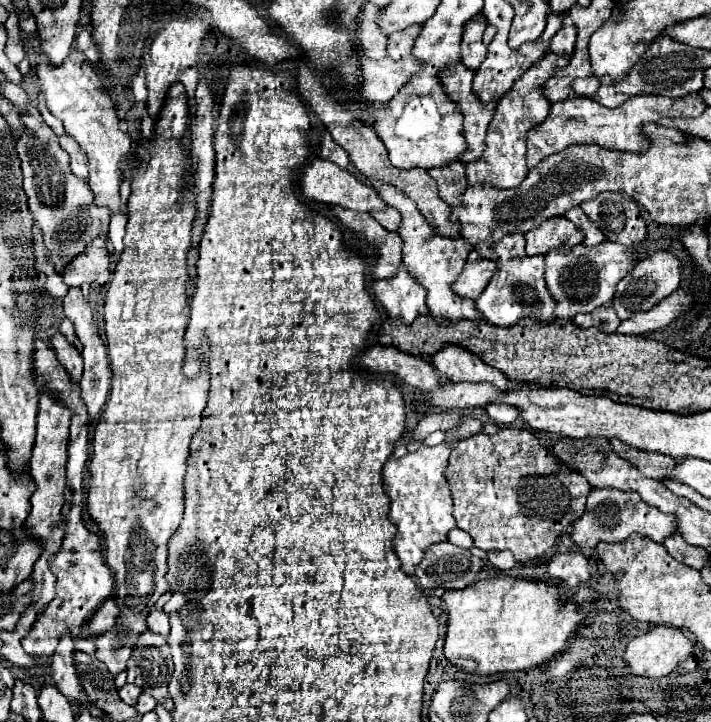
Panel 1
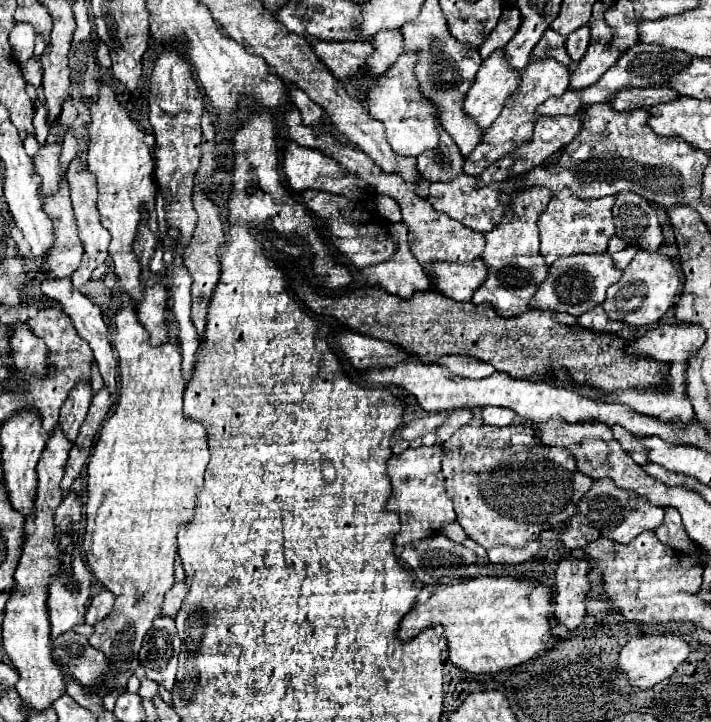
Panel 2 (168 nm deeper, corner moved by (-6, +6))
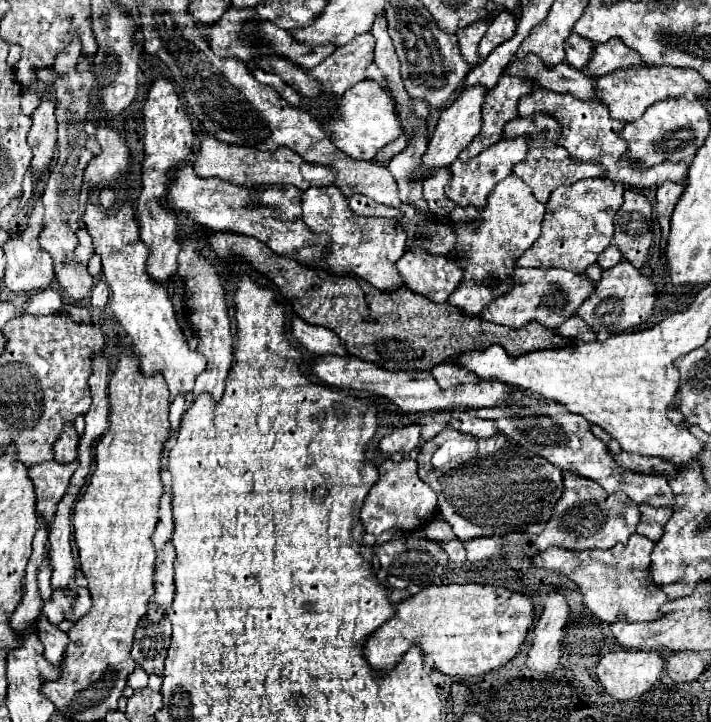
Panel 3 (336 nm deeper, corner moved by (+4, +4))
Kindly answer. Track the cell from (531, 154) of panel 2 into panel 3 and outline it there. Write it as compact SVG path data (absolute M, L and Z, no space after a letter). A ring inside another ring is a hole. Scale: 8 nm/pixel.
M519 136L517 140L501 140L497 144L493 144L491 148L487 148L485 152L481 152L479 156L475 156L473 160L469 162L461 162L461 160L455 160L451 164L451 174L453 174L453 182L451 186L447 188L447 198L461 204L461 206L477 206L477 208L483 208L485 206L485 198L487 194L493 190L493 186L497 182L501 182L505 176L511 174L513 170L513 164L521 162L525 158L525 152L527 152L527 142L529 142L529 136Z

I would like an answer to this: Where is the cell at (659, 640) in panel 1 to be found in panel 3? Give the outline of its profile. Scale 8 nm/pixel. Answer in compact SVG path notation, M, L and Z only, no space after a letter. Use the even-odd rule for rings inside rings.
M613 650L597 666L601 686L617 700L631 700L647 692L665 670L665 658L659 652Z

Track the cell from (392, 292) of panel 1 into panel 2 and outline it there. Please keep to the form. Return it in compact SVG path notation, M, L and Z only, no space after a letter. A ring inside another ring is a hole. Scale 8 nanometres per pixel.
M403 222L389 224L387 234L395 240L397 250L389 260L361 270L367 284L371 284L371 286L377 284L383 290L387 290L389 294L395 294L401 298L411 298L411 294L415 290L427 290L429 278L423 272L417 258L409 250L407 226Z

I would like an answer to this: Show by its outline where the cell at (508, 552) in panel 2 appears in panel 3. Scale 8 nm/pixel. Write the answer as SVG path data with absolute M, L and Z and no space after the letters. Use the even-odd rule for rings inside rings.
M475 538L463 544L467 550L467 560L471 562L481 562L481 560L489 560L495 556L503 554L503 546L499 542L495 542L493 538Z

